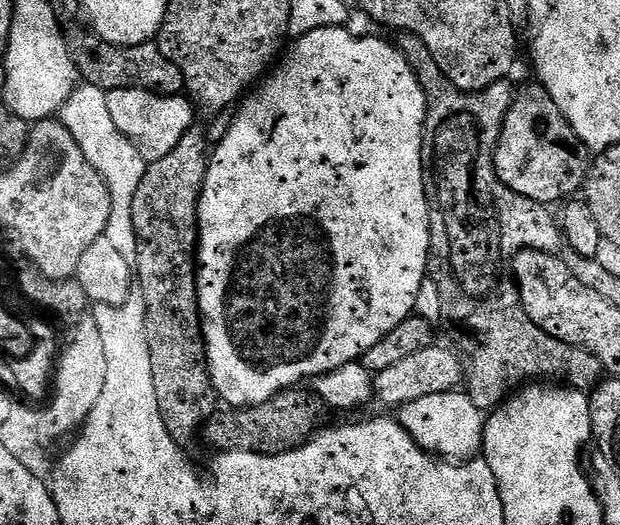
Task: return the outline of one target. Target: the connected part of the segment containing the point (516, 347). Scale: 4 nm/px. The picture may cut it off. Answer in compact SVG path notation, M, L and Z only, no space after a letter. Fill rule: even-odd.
M401 34L399 40L399 49L417 73L425 90L425 100L429 103L429 115L425 117L425 141L431 159L429 222L433 225L429 268L445 305L444 317L461 325L464 353L470 354L467 358L467 393L470 400L481 411L492 412L508 402L514 392L538 380L556 380L574 390L596 390L603 381L603 364L591 352L563 344L563 340L552 338L543 328L535 325L521 303L517 279L513 277L512 260L519 251L542 250L547 254L557 254L563 246L561 227L555 214L549 211L552 209L544 202L527 200L527 196L519 196L507 188L498 178L497 167L493 165L505 117L513 108L515 86L513 90L512 81L506 80L491 84L480 92L460 90L441 73L439 64L435 64L435 56L431 56L427 44L423 44L419 36Z

